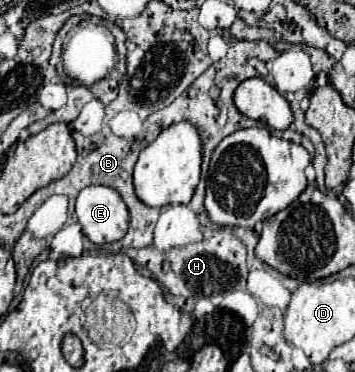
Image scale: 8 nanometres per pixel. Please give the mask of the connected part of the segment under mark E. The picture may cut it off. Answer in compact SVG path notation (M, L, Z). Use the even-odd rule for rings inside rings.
M92 185L80 191L76 199L76 217L78 223L82 225L82 233L92 241L92 243L112 243L124 237L128 229L128 207L120 199L120 193L108 185Z

